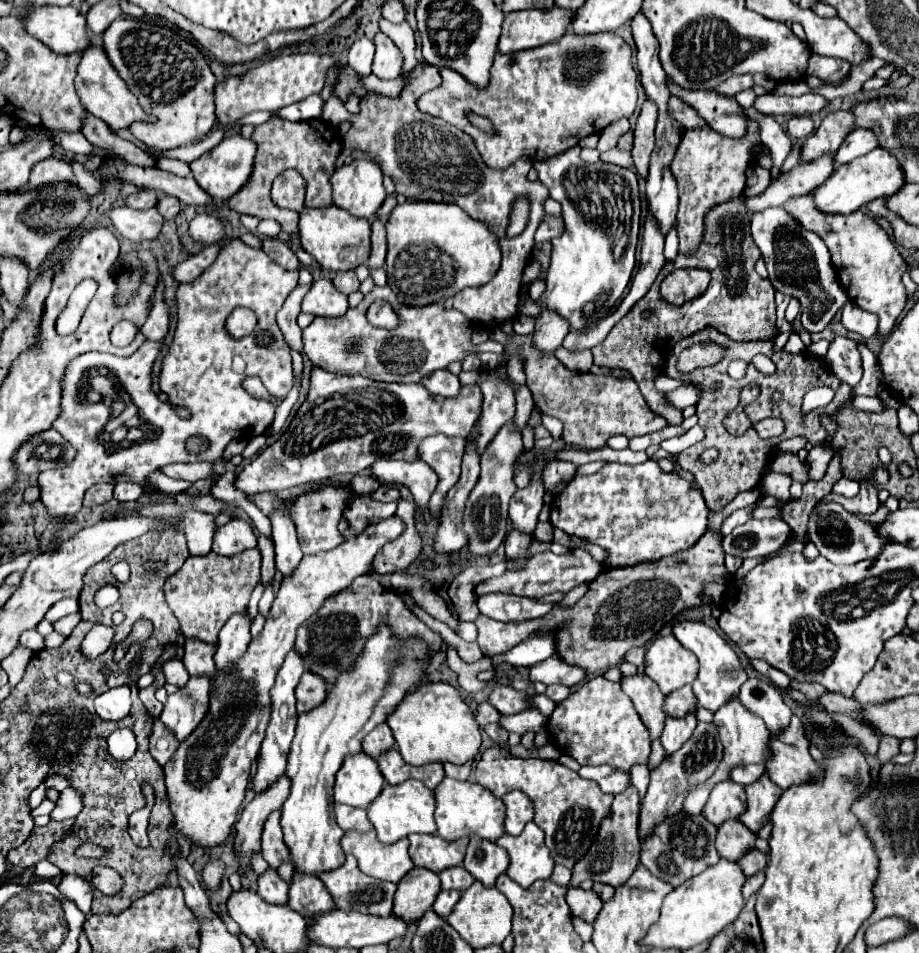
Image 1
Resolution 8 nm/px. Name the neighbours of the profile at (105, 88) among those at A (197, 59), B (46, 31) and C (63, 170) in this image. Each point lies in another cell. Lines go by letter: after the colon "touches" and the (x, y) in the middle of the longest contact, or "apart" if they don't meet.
A: touches (116, 69)
B: touches (88, 47)
C: apart

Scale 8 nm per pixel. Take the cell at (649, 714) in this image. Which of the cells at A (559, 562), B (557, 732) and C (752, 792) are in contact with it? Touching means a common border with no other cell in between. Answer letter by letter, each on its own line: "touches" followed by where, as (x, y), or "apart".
A: apart
B: touches (635, 710)
C: apart

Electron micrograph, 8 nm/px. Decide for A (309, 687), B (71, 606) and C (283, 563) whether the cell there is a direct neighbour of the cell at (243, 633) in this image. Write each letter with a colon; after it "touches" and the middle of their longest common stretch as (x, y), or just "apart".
A: apart
B: apart
C: apart

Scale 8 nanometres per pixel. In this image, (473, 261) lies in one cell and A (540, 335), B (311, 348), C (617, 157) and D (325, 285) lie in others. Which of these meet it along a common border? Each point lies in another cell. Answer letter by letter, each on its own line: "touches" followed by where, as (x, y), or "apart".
A: apart
B: touches (405, 303)
C: apart
D: apart

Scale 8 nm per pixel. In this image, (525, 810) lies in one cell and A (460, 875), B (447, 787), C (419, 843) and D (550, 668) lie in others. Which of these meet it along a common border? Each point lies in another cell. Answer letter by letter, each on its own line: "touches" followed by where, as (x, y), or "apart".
A: apart
B: touches (505, 814)
C: apart
D: apart

